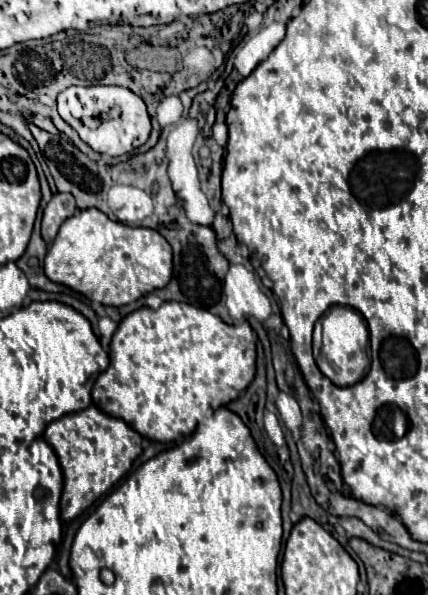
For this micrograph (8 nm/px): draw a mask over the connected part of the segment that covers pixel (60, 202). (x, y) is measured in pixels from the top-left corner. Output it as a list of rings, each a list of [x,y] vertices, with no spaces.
[[[54,194],[52,196],[52,200],[44,208],[44,216],[42,216],[42,238],[46,244],[54,242],[62,222],[66,218],[74,216],[74,212],[76,212],[76,204],[70,194]]]

